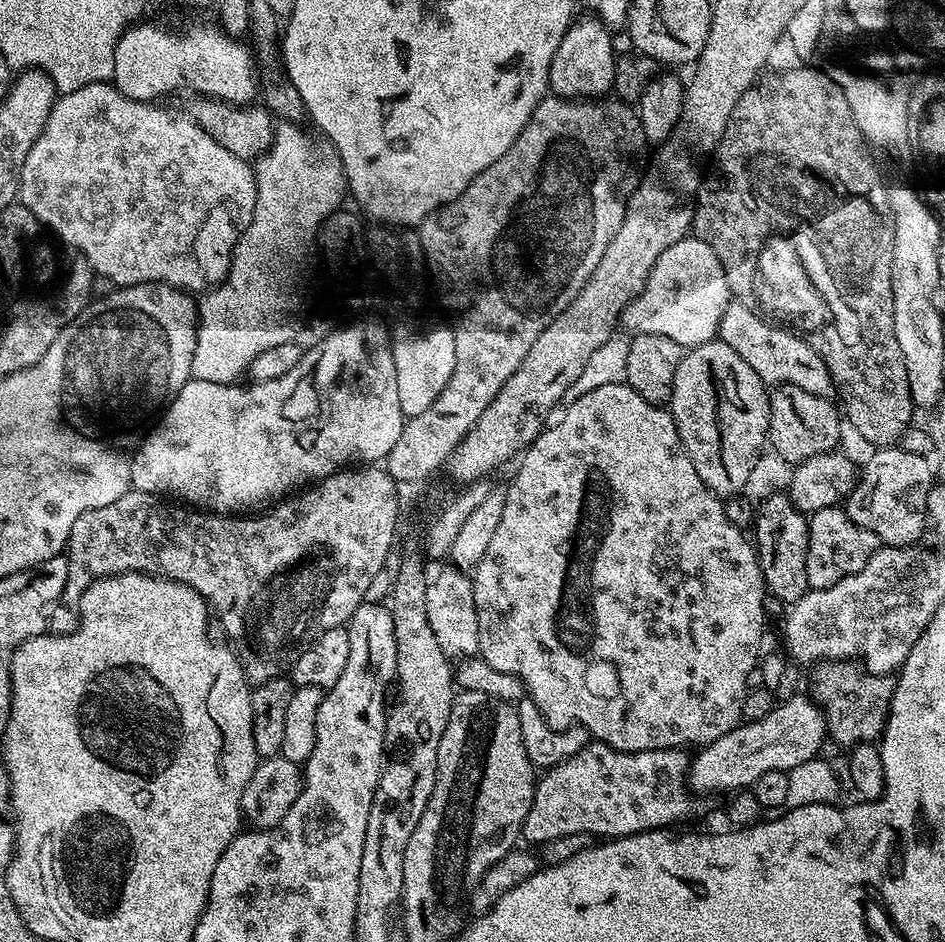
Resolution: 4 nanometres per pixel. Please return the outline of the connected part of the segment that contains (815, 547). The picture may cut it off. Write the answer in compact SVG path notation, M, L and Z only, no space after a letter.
M833 506L811 513L808 522L808 552L805 554L806 578L809 589L829 588L842 578L862 570L866 562L878 551L882 541L873 534L871 528L855 524L847 511Z

